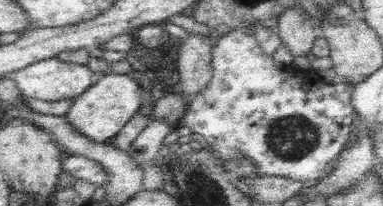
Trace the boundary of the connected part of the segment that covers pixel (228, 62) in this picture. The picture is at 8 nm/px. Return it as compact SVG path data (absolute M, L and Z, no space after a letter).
M233 30L221 36L212 48L212 68L213 77L208 88L187 104L181 125L209 141L223 163L242 164L247 160L257 176L285 177L302 184L321 179L325 167L341 153L349 140L351 122L355 117L352 107L354 87L347 82L327 84L317 73L293 66L277 68L273 58L261 52L256 38L243 30Z

